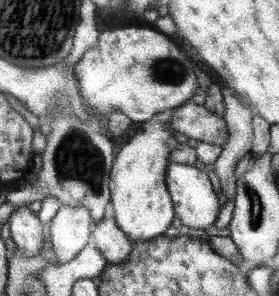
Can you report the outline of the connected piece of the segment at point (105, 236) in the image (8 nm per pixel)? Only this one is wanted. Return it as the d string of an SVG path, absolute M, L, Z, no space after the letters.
M110 213L92 226L91 237L97 250L112 263L122 263L132 251L132 241L116 225Z

